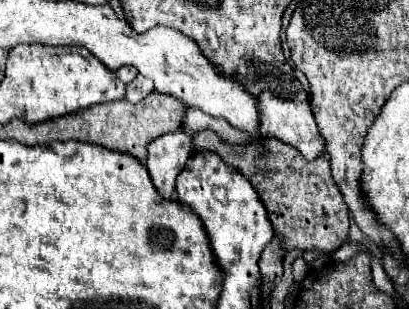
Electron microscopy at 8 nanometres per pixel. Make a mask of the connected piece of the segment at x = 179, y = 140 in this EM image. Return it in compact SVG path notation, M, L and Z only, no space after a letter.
M179 130L175 134L167 134L167 136L159 136L147 146L147 150L149 150L149 158L147 158L145 166L149 170L149 176L151 176L157 192L161 194L163 200L173 200L175 198L175 180L191 154L191 136L185 130Z

